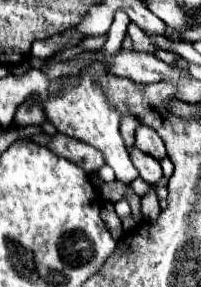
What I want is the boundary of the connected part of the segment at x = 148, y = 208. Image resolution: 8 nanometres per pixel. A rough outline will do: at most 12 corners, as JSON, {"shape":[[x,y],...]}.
{"shape":[[154,188],[142,198],[142,214],[158,220],[158,196]]}

